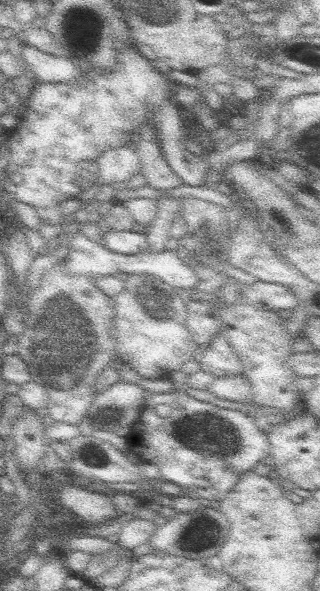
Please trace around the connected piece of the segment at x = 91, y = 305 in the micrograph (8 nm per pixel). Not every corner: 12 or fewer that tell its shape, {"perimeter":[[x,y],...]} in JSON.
{"perimeter":[[39,274],[17,353],[49,422],[80,424],[118,362],[96,278]]}

